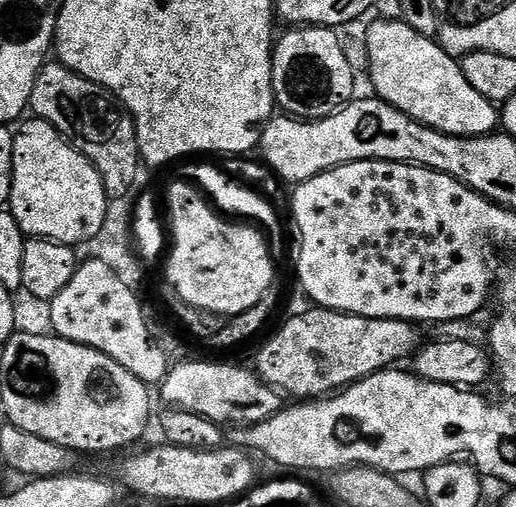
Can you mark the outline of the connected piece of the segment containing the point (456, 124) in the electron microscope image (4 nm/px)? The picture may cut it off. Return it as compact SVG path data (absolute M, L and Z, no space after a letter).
M378 18L375 21L366 32L366 56L370 59L370 80L378 91L375 92L377 99L386 101L416 122L449 136L488 136L499 127L499 109L468 83L461 63L449 56L437 39L416 34L412 26L403 24L401 20Z

